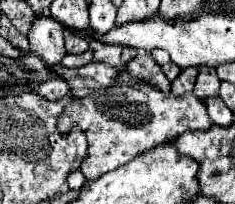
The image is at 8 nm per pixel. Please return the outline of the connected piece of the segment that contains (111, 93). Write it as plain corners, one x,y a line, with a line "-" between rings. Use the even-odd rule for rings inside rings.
121,71
113,87
91,93
89,97
79,99
77,105
69,105
69,109
65,109
65,117
57,123
61,133
67,133
75,125
85,131
89,141
89,151
81,163
81,171
87,181
95,181
103,173
125,165
127,161
185,131
207,131
213,121
207,115
205,105
197,101
193,93
185,93
181,97
163,95
151,85
129,79
129,75

